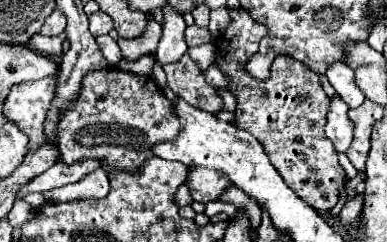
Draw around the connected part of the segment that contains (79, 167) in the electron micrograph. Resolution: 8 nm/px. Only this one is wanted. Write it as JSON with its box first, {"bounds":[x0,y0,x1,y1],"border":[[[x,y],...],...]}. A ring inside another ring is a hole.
{"bounds":[16,160,100,199],"border":[[[96,160],[74,162],[74,164],[56,162],[50,170],[46,170],[44,174],[40,174],[38,178],[34,178],[26,186],[22,186],[20,192],[17,193],[16,199],[23,199],[24,194],[28,194],[28,192],[46,192],[46,190],[58,188],[58,186],[66,186],[66,184],[78,182],[86,174],[94,172],[98,166],[100,166],[100,162],[96,162]]]}

